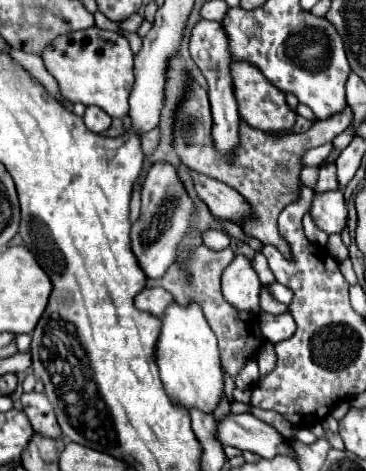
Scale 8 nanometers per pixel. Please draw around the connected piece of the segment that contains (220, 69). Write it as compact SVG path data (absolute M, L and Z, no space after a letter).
M201 20L193 28L191 34L191 44L189 44L191 56L203 76L207 78L209 84L209 100L211 100L211 112L213 112L213 138L217 144L219 152L231 154L231 150L237 146L237 130L239 130L239 108L237 108L237 98L235 98L235 86L233 86L233 76L231 76L231 64L233 56L229 50L229 38L225 34L225 28L221 22L211 22L211 20Z

